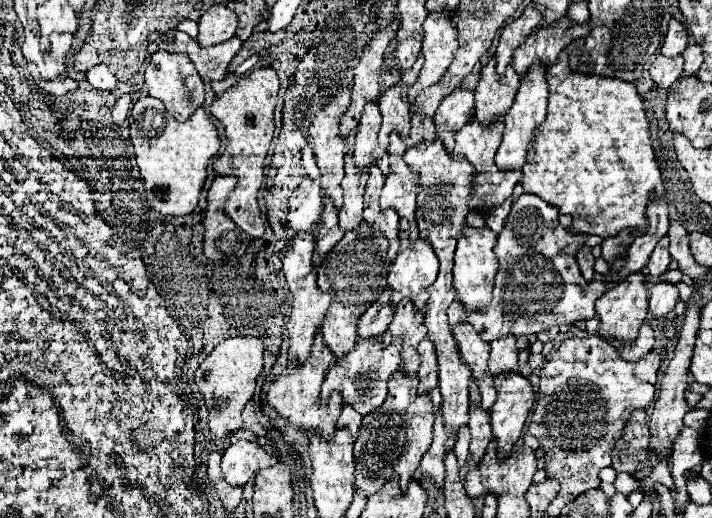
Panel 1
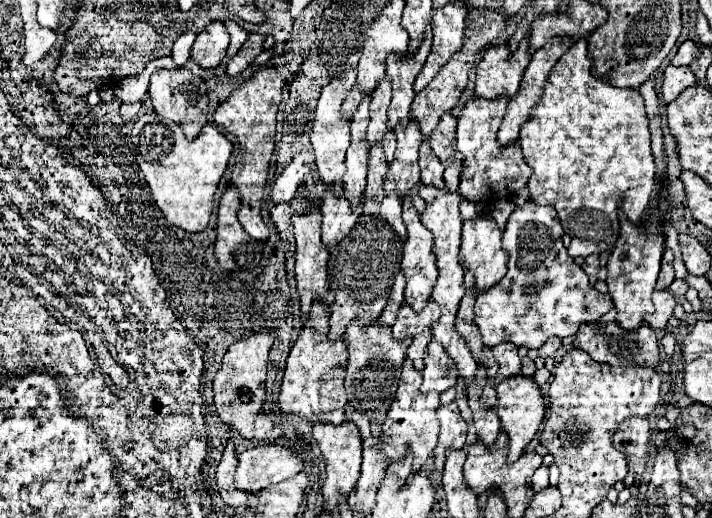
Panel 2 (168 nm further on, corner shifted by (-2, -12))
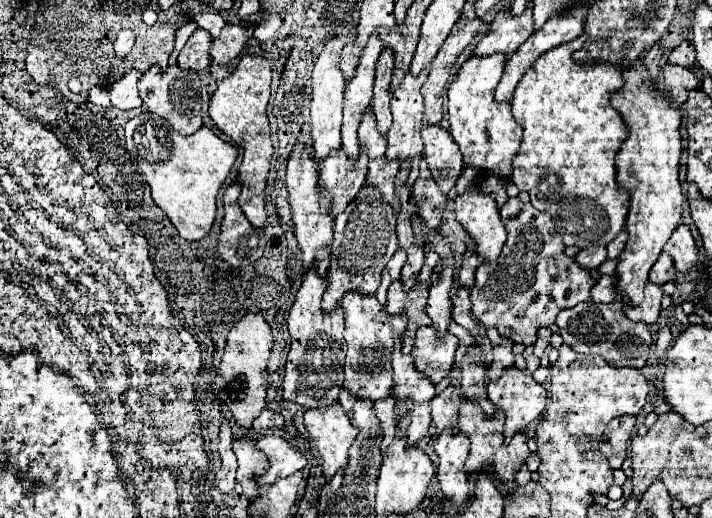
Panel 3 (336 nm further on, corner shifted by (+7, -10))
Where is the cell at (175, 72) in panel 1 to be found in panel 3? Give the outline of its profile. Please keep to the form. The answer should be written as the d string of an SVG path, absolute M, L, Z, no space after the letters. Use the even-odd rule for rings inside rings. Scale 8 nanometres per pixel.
M153 66L139 80L139 96L149 112L165 118L183 136L195 134L203 126L201 122L201 80L195 72L183 70L179 66L167 66L165 70L161 70L159 66Z

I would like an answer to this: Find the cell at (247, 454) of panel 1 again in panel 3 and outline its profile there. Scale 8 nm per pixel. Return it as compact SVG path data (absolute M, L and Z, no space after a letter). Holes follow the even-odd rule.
M263 436L255 442L255 446L269 460L269 468L261 476L253 478L261 488L271 486L279 478L287 478L305 466L305 458L279 436Z

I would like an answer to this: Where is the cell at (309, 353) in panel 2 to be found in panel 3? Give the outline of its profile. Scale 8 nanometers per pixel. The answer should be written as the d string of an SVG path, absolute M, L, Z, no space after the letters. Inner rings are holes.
M315 270L303 274L303 284L297 292L295 304L289 312L289 334L291 350L285 366L283 398L291 400L303 408L325 408L337 402L343 384L343 358L345 358L345 338L343 338L343 312L335 308L331 314L323 314L321 296L325 292L327 280L317 278Z

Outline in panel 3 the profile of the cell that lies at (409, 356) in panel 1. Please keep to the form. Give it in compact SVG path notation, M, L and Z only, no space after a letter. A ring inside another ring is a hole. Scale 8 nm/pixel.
M397 280L395 284L391 284L389 288L389 296L387 296L387 312L391 316L395 314L403 314L407 316L407 332L403 334L403 354L411 354L413 350L413 340L415 340L415 332L421 326L429 326L431 318L427 314L427 284L419 282L417 286L413 286L409 292L403 290L401 280Z

